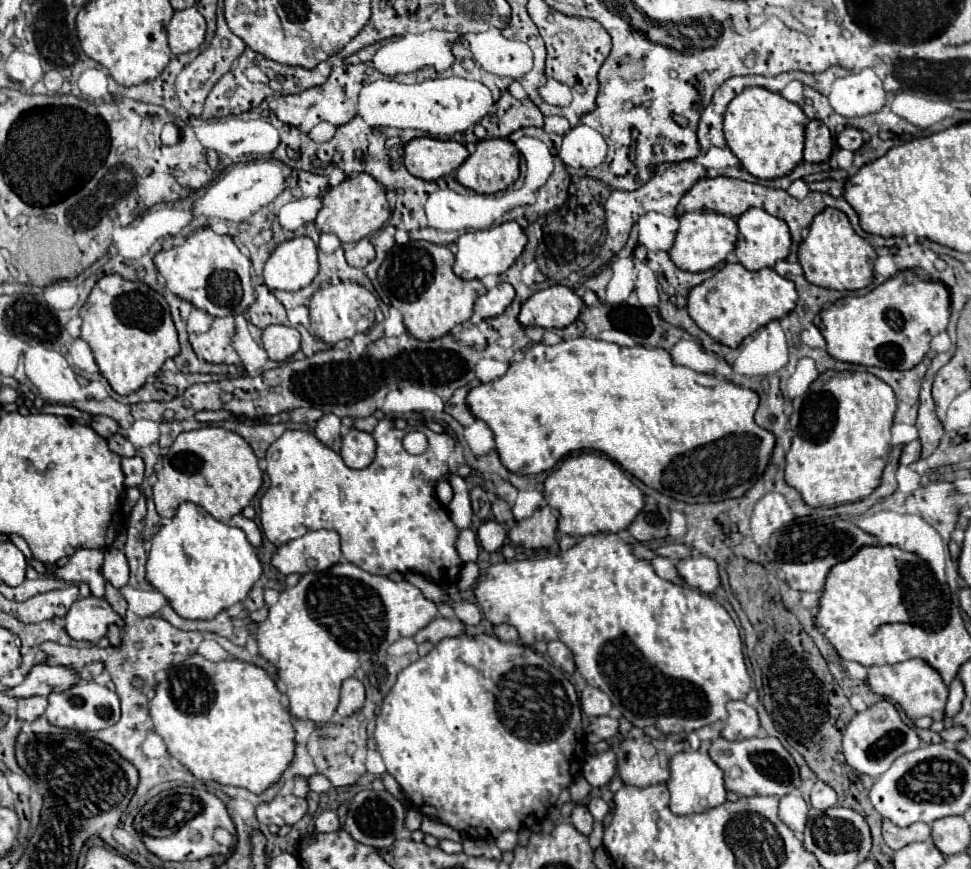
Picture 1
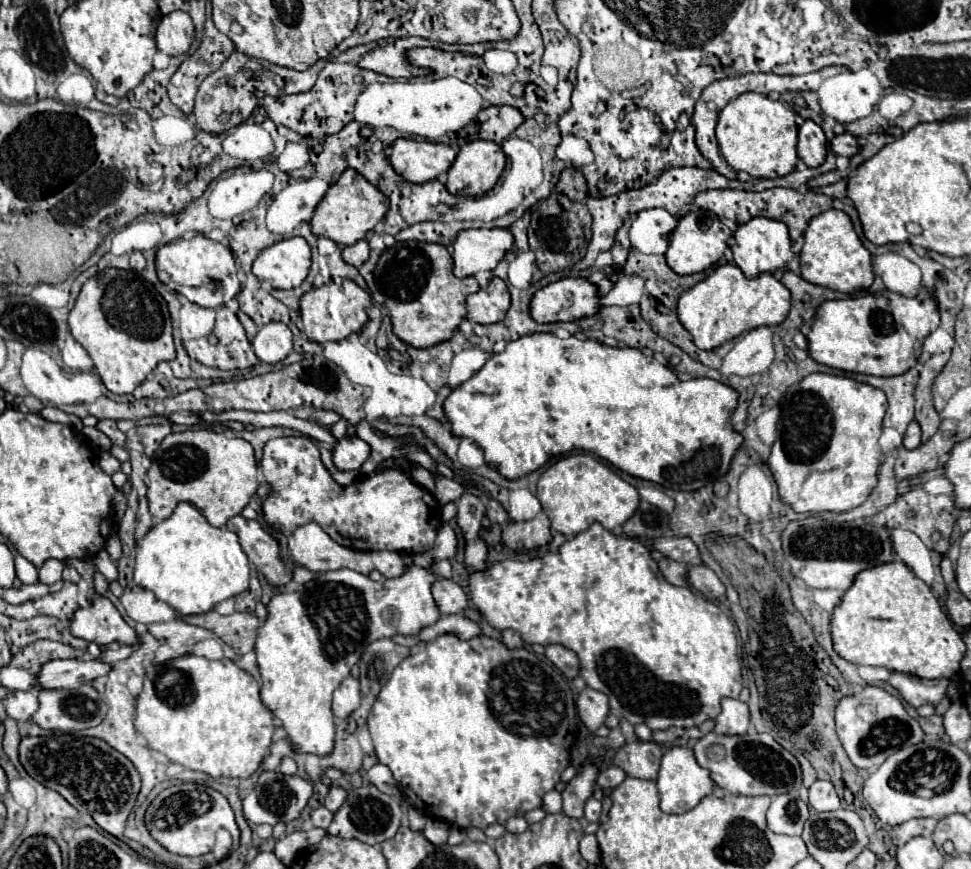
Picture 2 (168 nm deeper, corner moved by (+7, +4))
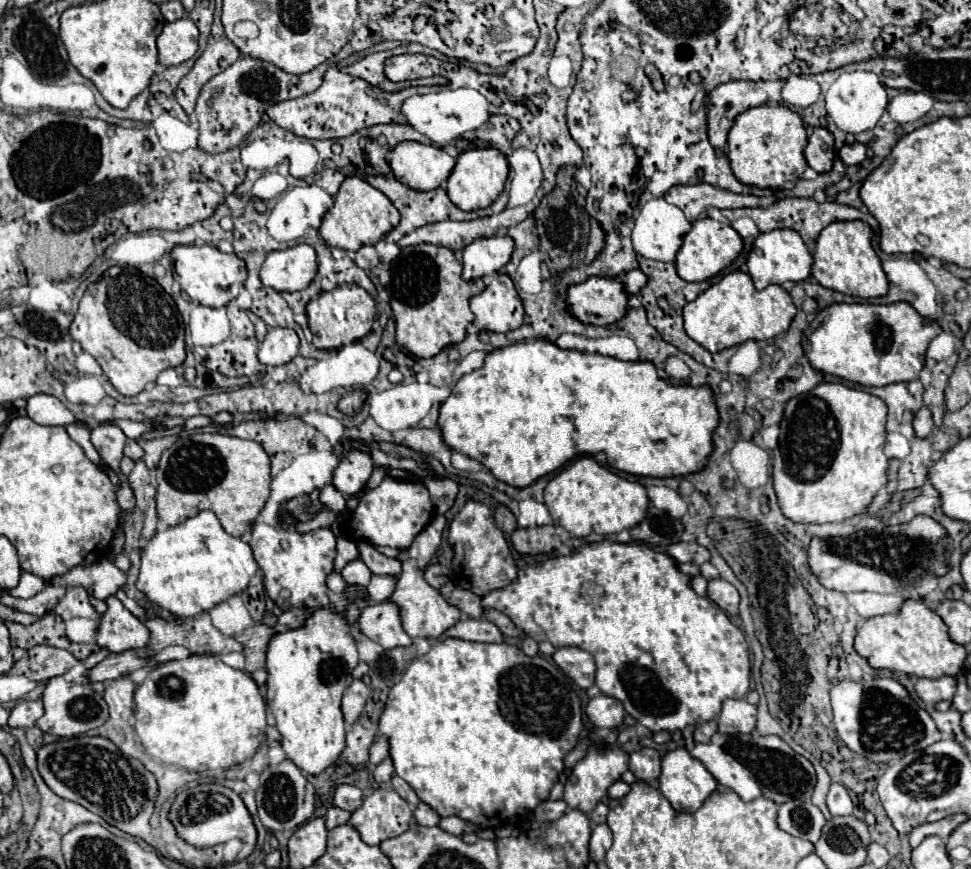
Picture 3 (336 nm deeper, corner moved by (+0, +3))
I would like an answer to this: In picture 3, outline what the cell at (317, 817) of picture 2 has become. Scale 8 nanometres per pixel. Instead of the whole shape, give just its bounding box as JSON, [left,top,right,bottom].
[325,806,351,830]

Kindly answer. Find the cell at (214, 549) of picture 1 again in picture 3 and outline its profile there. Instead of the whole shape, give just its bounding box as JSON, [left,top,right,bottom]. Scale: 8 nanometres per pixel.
[137,510,257,618]

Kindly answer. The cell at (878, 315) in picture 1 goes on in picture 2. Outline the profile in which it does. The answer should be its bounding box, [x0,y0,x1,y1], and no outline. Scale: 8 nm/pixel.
[806,289,938,377]

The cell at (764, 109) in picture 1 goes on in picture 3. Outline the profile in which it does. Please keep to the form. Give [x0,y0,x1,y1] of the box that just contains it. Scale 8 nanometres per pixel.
[727,104,807,188]

